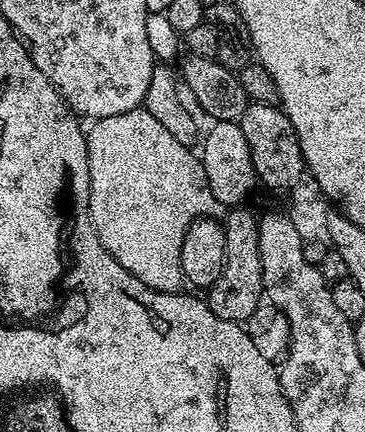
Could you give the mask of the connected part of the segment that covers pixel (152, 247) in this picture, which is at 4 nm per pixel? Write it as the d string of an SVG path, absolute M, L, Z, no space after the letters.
M143 106L126 114L91 121L90 127L86 132L90 174L88 213L92 215L92 225L102 246L138 282L146 282L155 292L180 292L186 281L179 255L188 228L200 217L216 218L222 212L222 205L210 190L201 157L191 147L178 142Z

